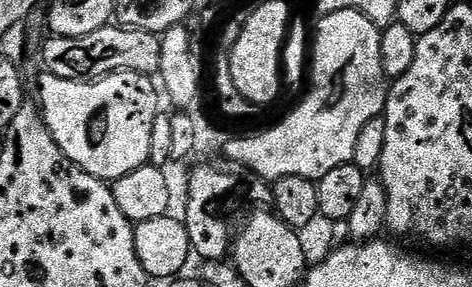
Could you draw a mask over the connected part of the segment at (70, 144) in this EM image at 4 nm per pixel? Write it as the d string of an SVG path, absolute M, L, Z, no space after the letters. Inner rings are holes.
M41 71L39 75L38 107L54 142L58 142L67 160L77 164L86 174L97 176L102 182L115 182L130 174L130 170L138 170L149 163L150 134L154 134L154 118L162 112L161 93L158 88L156 93L152 76L143 76L137 72L115 72L101 80L67 80L46 71Z

